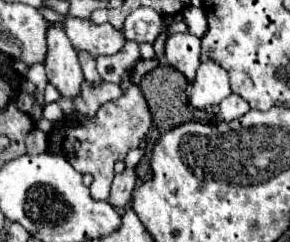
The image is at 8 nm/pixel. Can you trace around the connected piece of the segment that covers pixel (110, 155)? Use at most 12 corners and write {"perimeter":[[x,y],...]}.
{"perimeter":[[141,88],[93,120],[49,134],[49,150],[93,174],[91,198],[109,200],[113,164],[151,128]]}

